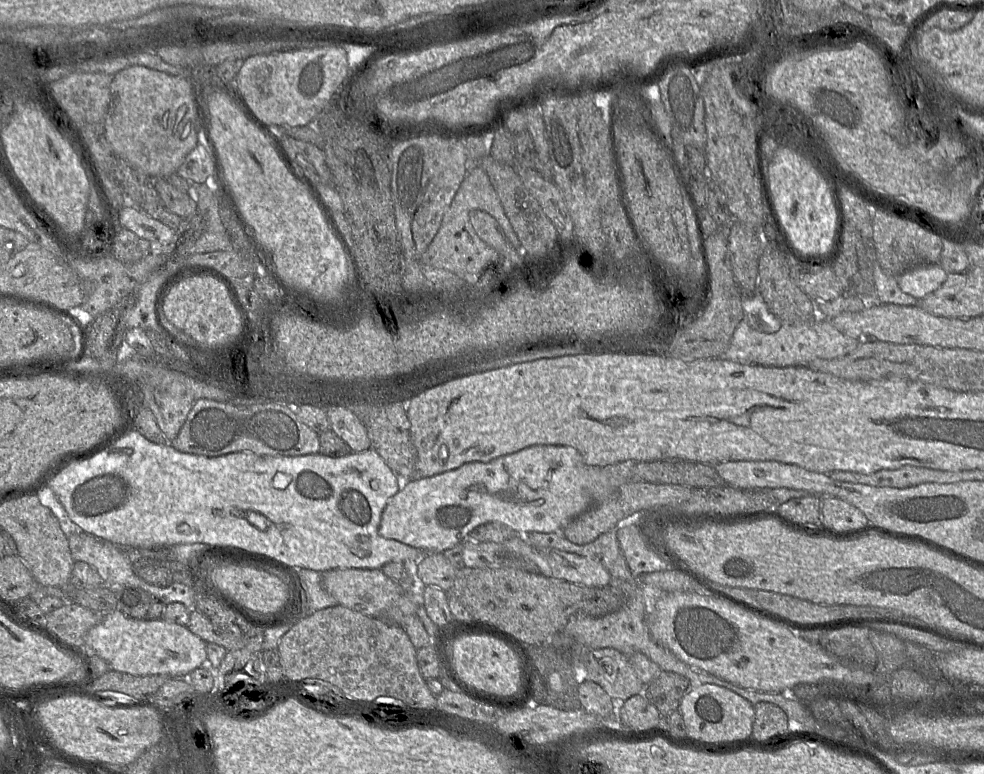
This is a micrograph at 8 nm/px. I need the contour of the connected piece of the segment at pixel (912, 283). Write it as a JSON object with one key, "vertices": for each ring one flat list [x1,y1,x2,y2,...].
{"vertices":[[920,265,899,275,897,282,904,293,920,301,936,291,947,275,940,265]]}

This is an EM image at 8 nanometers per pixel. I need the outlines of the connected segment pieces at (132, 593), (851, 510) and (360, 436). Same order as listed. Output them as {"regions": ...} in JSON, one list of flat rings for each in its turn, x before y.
{"regions":[[[132,585,114,587,117,609,128,617,139,620,164,619,166,605,149,592]],[[821,497,821,515,822,524,835,530,846,531,869,524,858,508,835,497]],[[323,407,331,424,331,430,347,443,354,453,371,449,365,425,345,407]]]}

